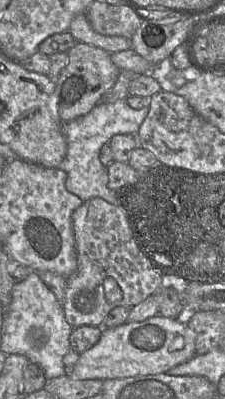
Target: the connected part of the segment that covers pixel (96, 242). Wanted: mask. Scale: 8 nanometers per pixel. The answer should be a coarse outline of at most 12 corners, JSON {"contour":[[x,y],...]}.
{"contour":[[102,198],[72,215],[77,270],[62,304],[101,327],[163,286],[124,210]]}

